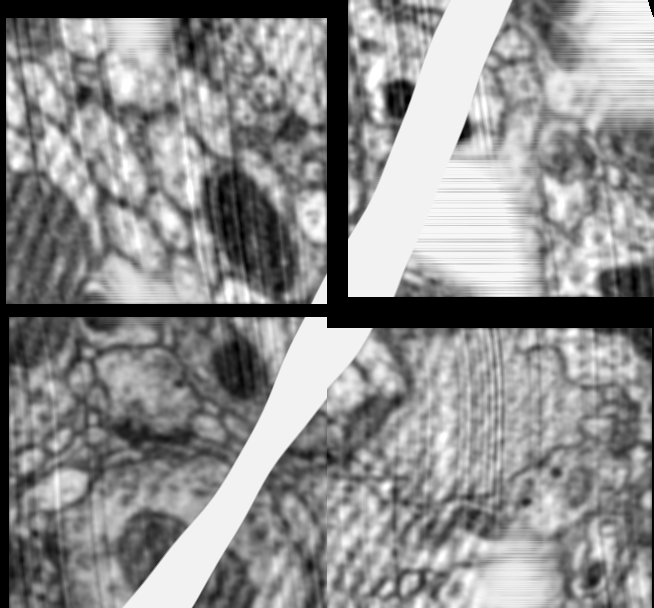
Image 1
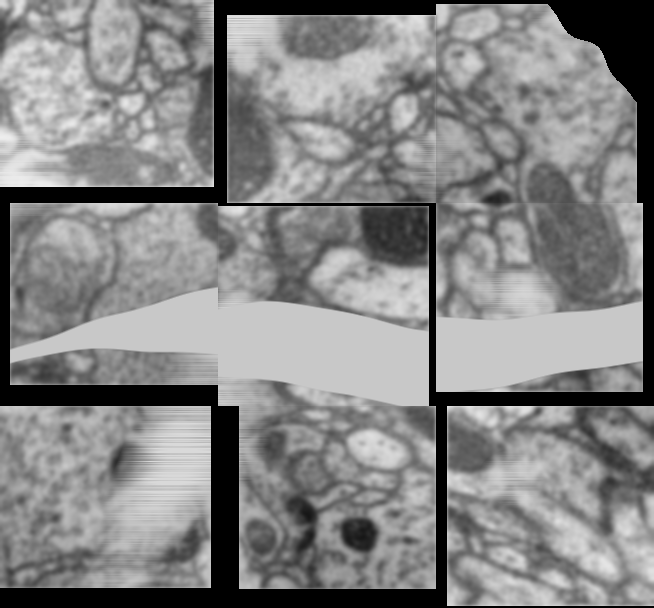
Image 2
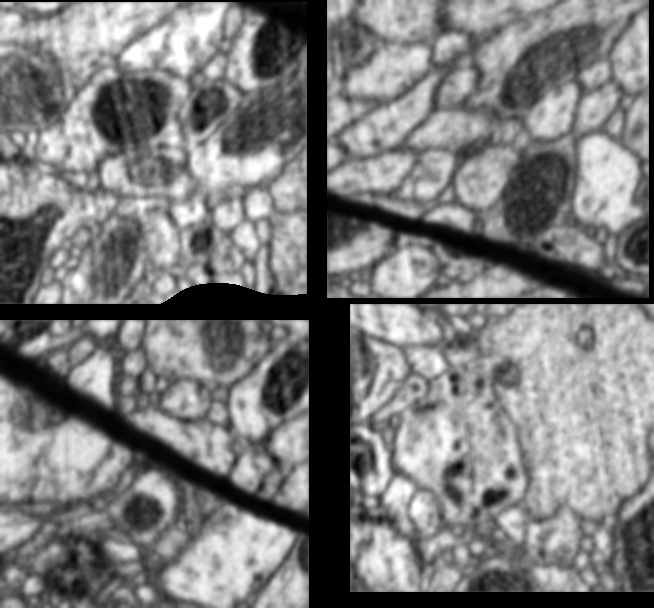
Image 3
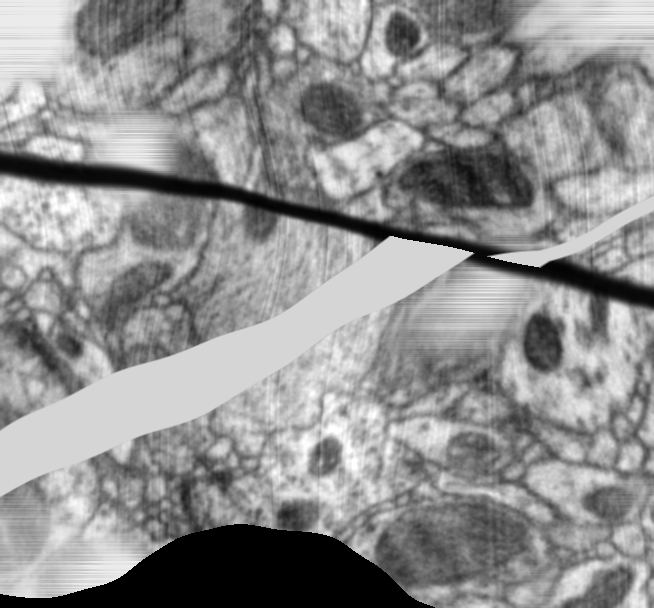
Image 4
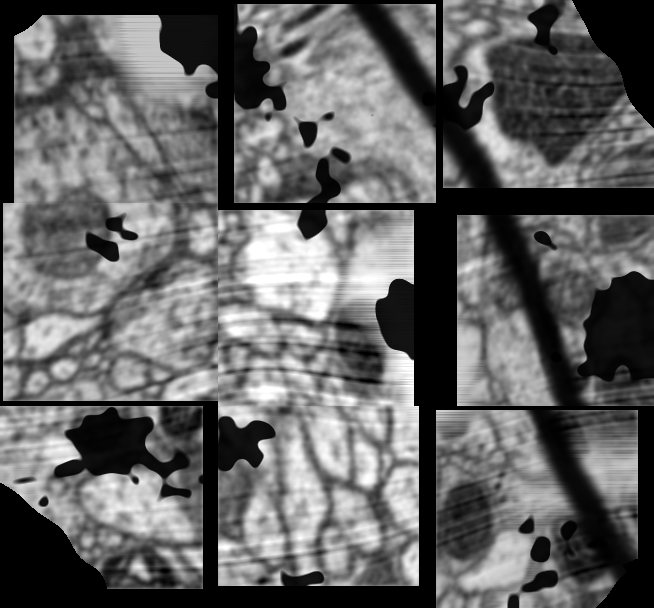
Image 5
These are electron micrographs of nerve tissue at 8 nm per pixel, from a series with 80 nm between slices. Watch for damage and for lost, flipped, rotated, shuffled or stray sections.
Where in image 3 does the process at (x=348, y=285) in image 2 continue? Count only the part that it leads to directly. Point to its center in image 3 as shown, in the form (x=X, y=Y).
(x=244, y=547)

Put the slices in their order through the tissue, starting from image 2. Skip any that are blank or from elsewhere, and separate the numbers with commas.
2, 4, 1, 5, 3

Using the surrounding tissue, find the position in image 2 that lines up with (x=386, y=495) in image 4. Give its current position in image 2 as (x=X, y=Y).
(x=149, y=553)

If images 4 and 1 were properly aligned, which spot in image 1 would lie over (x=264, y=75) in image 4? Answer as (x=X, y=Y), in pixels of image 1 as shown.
(x=232, y=427)

